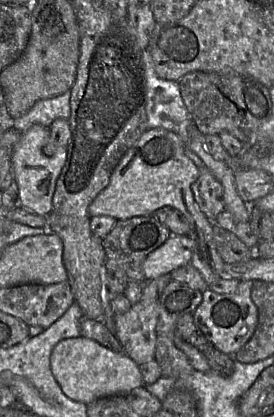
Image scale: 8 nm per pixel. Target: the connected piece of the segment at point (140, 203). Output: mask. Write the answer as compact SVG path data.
M150 128L125 153L114 168L108 186L103 189L88 207L89 216L111 216L116 220L153 215L162 207L180 211L190 225L188 237L192 241L191 264L199 270L207 285L211 285L223 274L226 264L219 255L213 237L214 223L200 210L192 192L192 184L198 179L201 168L185 154L186 143L170 130Z

